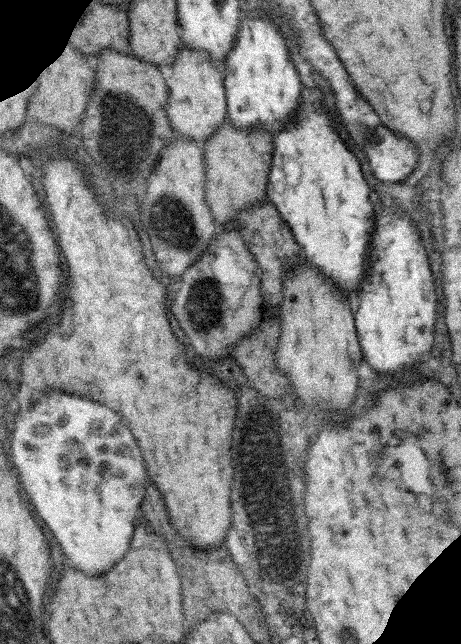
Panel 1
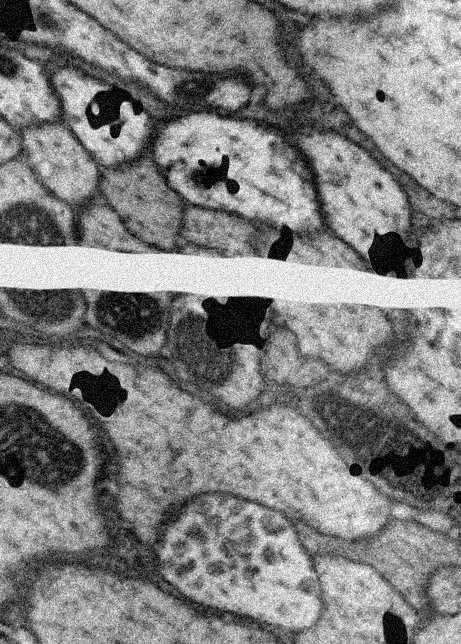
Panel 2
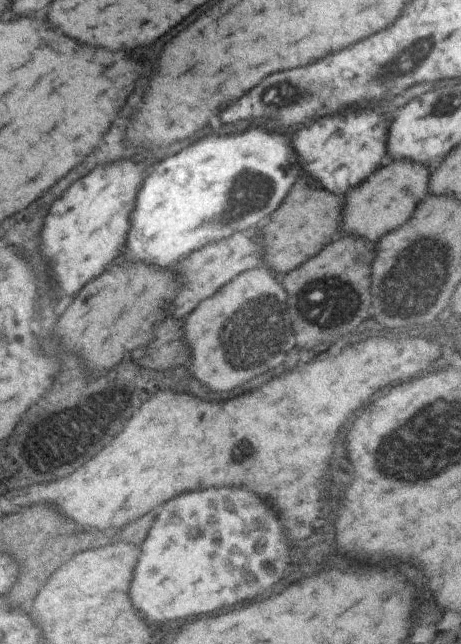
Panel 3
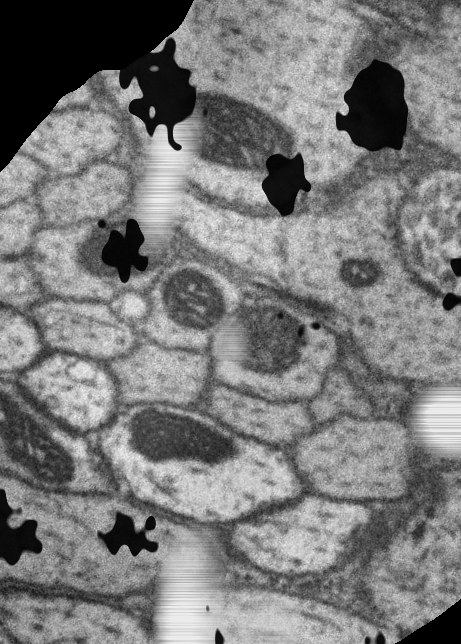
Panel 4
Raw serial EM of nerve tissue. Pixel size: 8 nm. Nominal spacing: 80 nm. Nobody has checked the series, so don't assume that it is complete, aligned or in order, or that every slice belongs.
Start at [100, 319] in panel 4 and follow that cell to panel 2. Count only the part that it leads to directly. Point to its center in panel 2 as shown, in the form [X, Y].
[59, 162]

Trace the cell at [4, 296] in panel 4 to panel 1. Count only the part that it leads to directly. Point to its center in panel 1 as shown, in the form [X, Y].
[151, 10]

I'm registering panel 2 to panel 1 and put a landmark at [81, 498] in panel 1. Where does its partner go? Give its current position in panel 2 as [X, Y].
[241, 567]

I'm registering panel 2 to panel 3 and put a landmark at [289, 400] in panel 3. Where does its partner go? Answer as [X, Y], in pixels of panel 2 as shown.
[171, 419]

